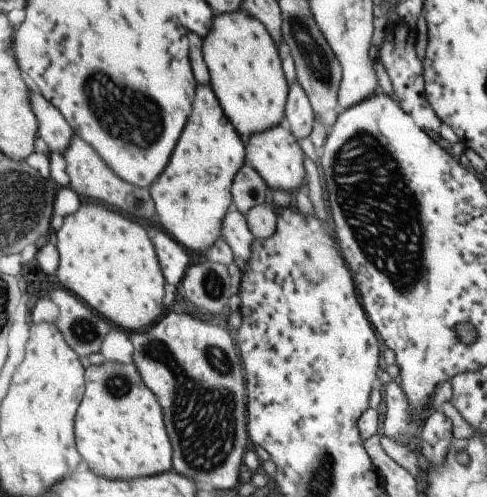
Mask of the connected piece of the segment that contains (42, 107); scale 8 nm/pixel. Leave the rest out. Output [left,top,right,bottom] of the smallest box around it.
[30,87,75,156]

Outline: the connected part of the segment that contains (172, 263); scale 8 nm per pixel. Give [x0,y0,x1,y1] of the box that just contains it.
[155,232,191,288]

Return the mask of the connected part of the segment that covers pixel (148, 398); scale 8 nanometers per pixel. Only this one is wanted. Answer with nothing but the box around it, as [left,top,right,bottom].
[74,360,174,480]

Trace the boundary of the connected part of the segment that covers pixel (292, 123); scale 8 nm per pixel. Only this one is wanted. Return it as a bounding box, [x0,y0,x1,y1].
[286,82,314,139]

